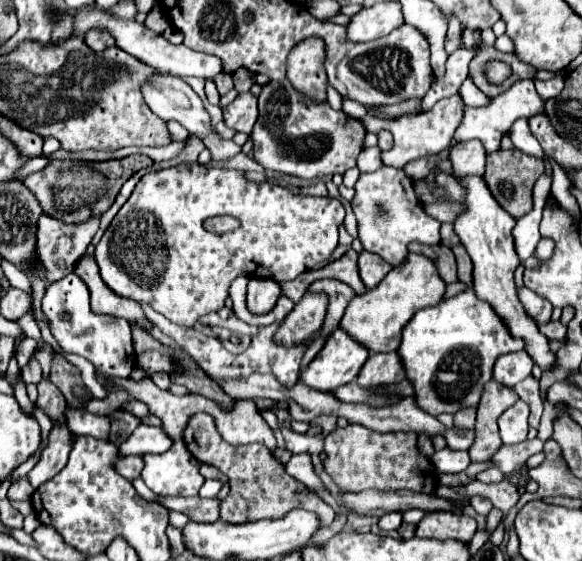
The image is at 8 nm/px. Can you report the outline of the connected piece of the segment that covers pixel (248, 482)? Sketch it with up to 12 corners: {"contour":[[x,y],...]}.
{"contour":[[208,413],[184,443],[230,479],[220,521],[278,519],[296,507],[322,527],[332,507],[294,481],[266,445],[222,441]]}

